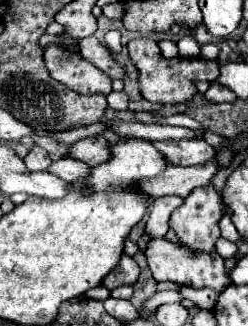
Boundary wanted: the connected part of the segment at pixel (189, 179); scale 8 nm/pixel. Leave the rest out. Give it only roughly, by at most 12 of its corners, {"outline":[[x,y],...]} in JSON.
{"outline":[[217,156],[201,166],[173,166],[141,180],[151,200],[187,196],[209,186],[219,172]]}

